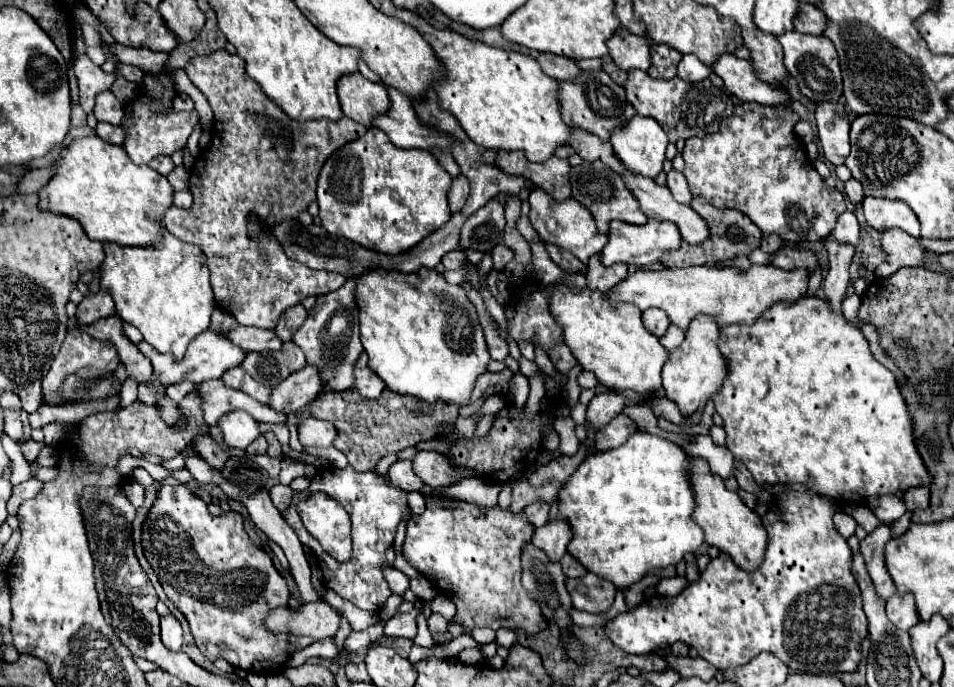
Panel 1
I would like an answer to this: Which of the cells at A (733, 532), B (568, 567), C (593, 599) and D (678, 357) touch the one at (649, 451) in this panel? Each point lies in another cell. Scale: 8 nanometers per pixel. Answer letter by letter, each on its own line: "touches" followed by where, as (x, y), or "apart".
A: touches (694, 503)
B: touches (577, 561)
C: touches (603, 579)
D: apart

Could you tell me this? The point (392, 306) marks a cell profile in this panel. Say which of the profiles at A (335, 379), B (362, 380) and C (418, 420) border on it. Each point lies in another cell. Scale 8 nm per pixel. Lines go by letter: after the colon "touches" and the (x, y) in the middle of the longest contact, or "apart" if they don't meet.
A: touches (357, 315)
B: touches (373, 370)
C: touches (422, 399)

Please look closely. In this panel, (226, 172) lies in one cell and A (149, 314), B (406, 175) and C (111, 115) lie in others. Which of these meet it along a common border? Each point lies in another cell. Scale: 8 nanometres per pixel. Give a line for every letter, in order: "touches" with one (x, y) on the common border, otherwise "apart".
A: touches (205, 257)
B: touches (328, 157)
C: apart

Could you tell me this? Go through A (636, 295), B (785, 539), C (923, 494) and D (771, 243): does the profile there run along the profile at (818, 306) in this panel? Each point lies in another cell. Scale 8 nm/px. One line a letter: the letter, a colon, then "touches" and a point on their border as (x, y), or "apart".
A: touches (763, 312)
B: touches (823, 495)
C: touches (916, 486)
D: apart

